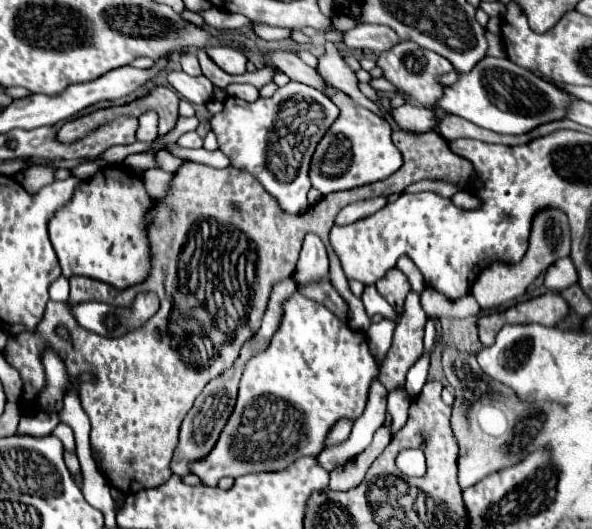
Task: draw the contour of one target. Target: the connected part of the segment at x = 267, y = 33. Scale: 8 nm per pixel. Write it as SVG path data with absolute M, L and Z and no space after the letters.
M260 23L253 24L252 29L258 37L268 41L289 38L292 32L290 29L272 27Z

